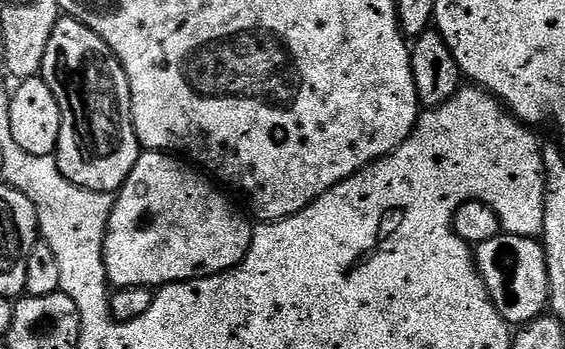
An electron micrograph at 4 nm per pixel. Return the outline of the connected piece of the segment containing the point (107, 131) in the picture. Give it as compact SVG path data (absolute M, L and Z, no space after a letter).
M61 18L52 30L40 75L52 94L56 94L62 111L56 153L60 174L64 174L68 182L81 188L117 193L124 186L128 174L132 174L140 155L138 135L134 133L134 119L130 109L130 83L124 74L124 66L120 66L116 54L112 54L108 42L104 42L100 34L96 34L79 20Z

